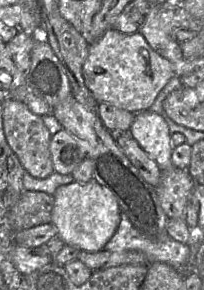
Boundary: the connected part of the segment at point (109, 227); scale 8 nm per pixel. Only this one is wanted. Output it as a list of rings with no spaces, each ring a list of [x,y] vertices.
[[[95,180],[74,181],[58,187],[54,193],[52,223],[56,226],[57,236],[65,243],[81,251],[97,252],[116,232],[121,219],[121,210],[111,191]]]

